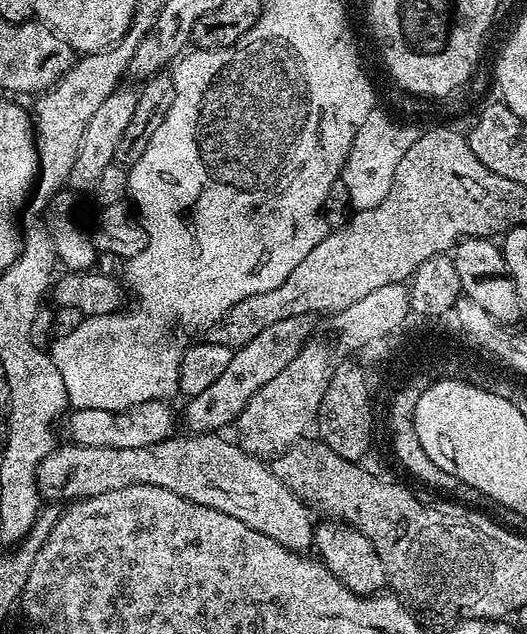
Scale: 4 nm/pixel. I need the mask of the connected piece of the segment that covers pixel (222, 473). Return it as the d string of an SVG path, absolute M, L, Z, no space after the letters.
M223 434L179 435L172 435L149 446L125 448L60 443L40 462L35 471L35 485L39 487L40 497L47 502L74 502L134 484L161 486L165 490L173 490L173 494L181 494L181 498L189 498L189 502L221 510L221 514L229 514L245 522L245 526L273 538L275 542L281 542L281 546L291 549L292 552L303 552L314 545L316 521L311 520L312 509L304 504L297 494L293 494L293 490L285 486L285 482L281 482L281 478L277 478L277 474L268 465L266 468L262 459L248 455L234 439L226 440Z

